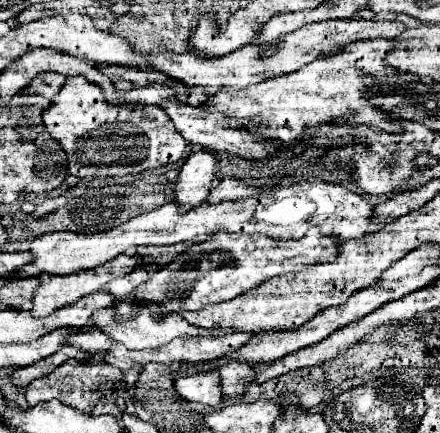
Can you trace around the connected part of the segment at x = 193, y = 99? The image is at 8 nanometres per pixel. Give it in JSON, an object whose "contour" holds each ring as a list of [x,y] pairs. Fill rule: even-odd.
{"contour":[[[189,87],[189,95],[187,95],[187,103],[191,105],[201,105],[203,103],[203,97],[209,95],[209,89],[203,89],[203,87]]]}

